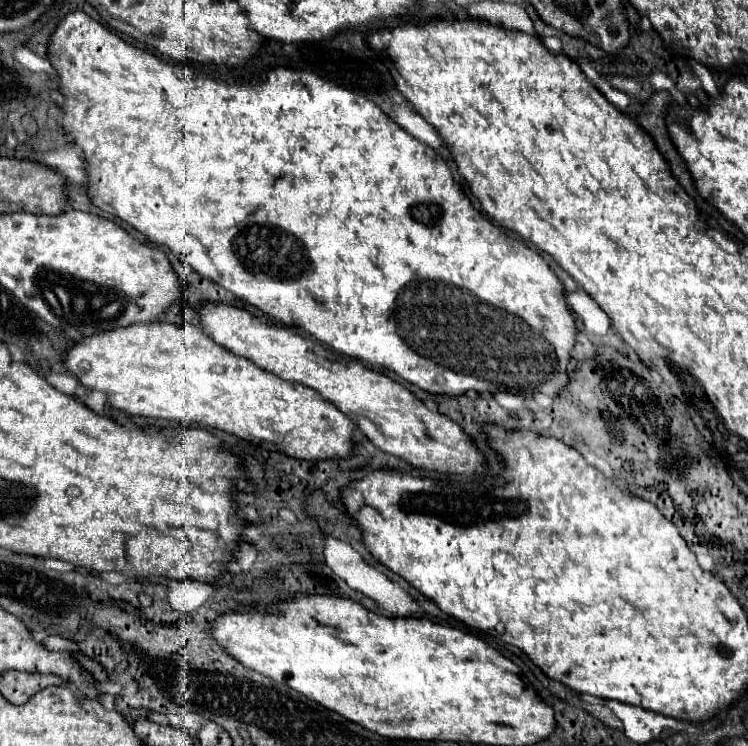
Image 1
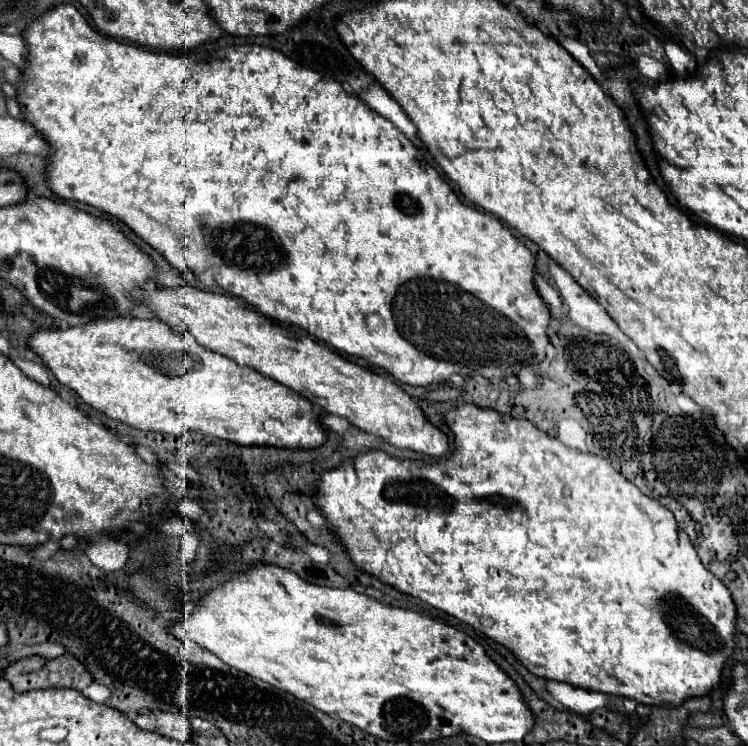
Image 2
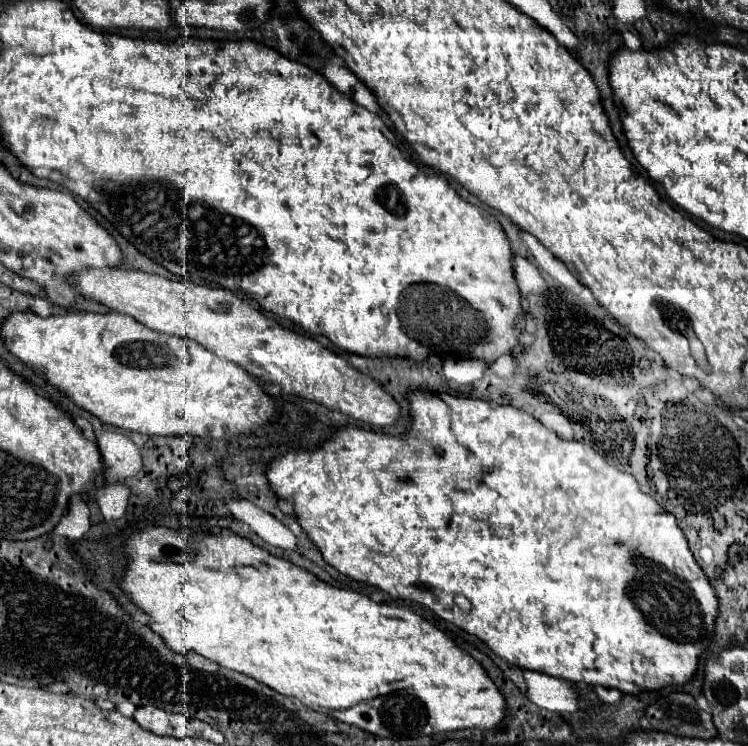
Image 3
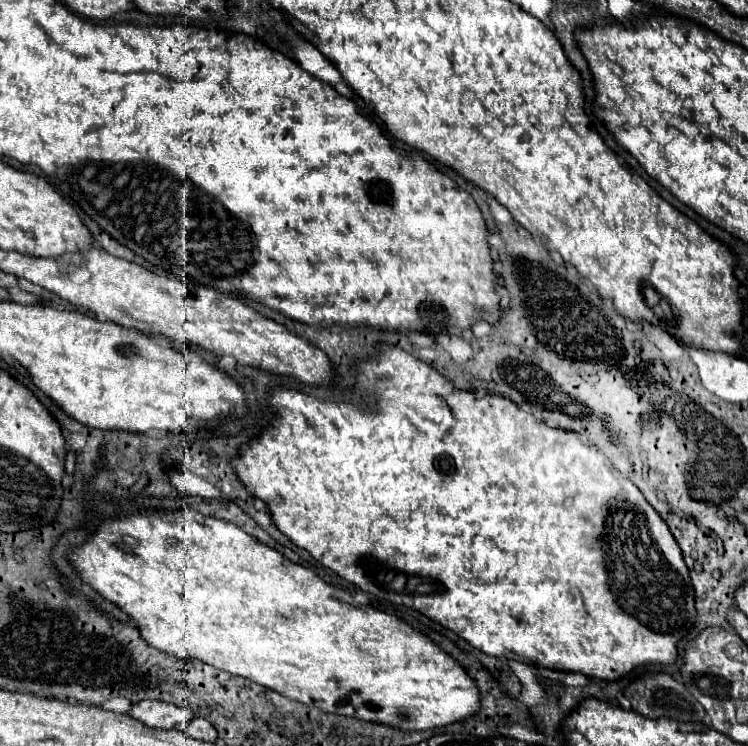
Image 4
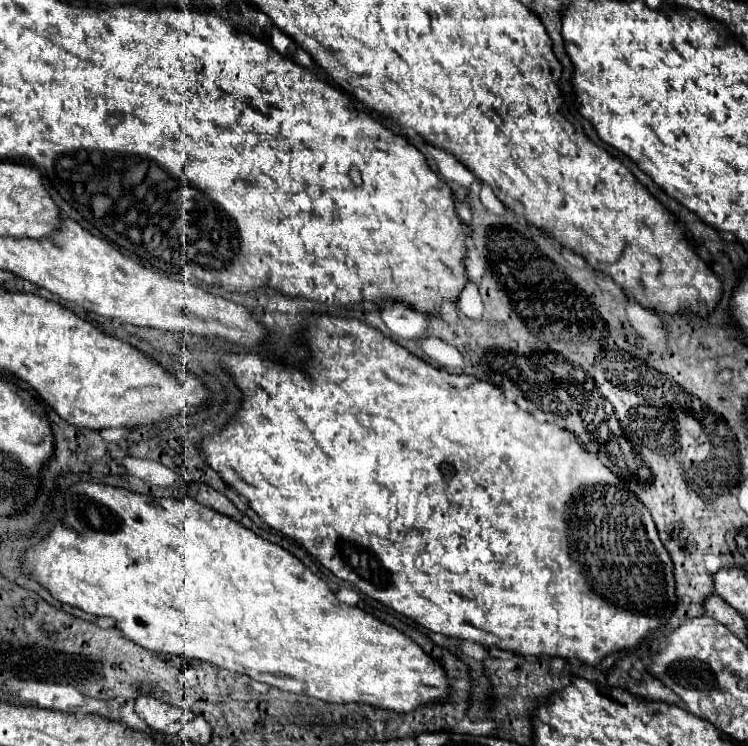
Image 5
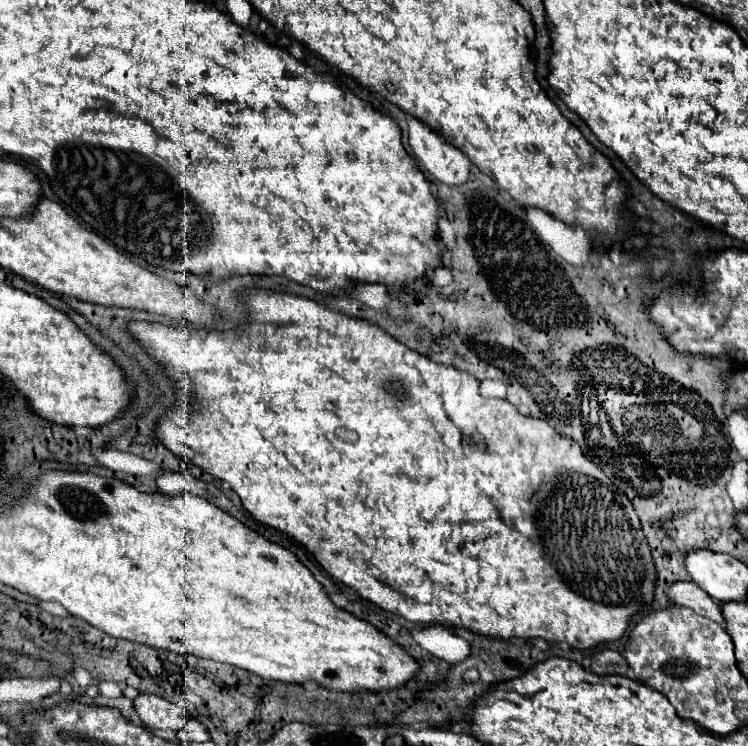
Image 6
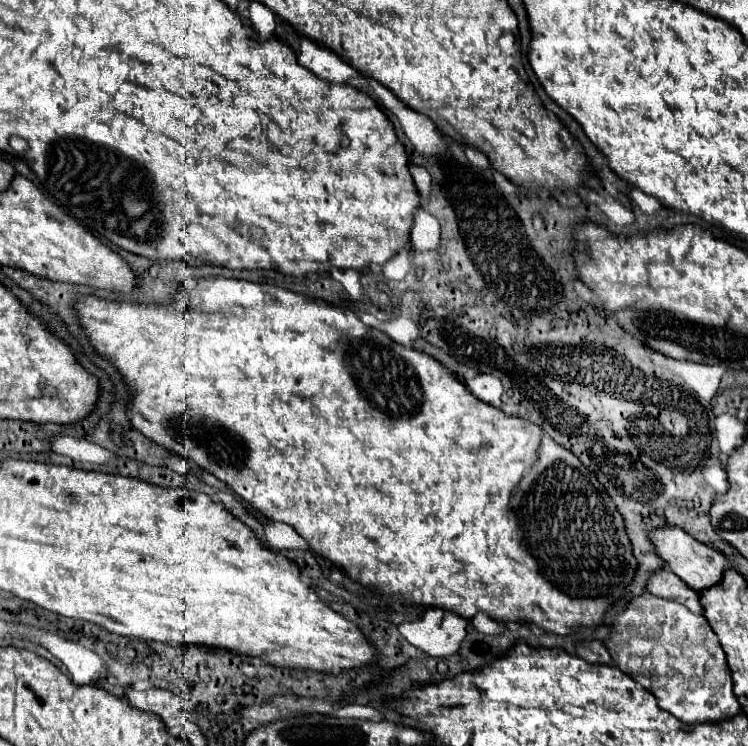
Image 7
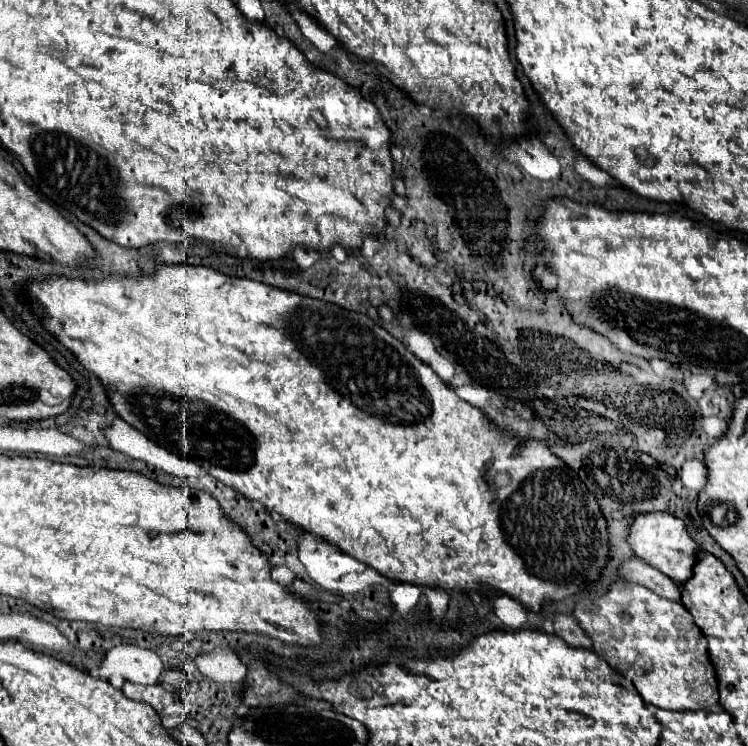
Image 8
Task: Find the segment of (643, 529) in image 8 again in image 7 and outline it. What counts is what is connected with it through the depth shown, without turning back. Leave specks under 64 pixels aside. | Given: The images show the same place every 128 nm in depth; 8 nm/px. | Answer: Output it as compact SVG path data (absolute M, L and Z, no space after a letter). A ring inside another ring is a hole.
M664 526L658 528L654 532L650 532L650 540L656 546L656 552L660 558L666 560L666 564L670 566L670 570L680 576L692 590L696 592L704 592L716 584L720 584L720 580L724 578L724 572L732 568L732 562L718 550L694 540L692 536L688 536L684 530L674 528L674 526Z

